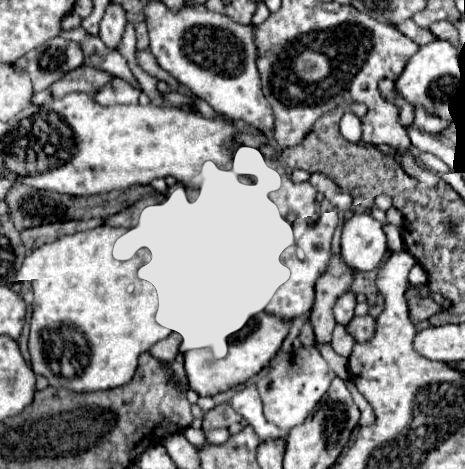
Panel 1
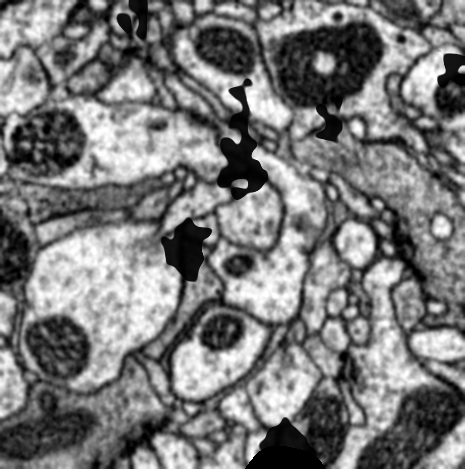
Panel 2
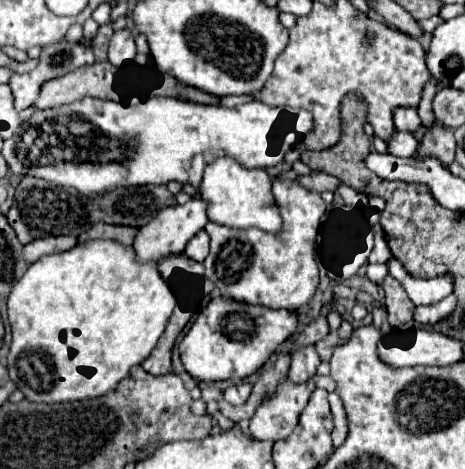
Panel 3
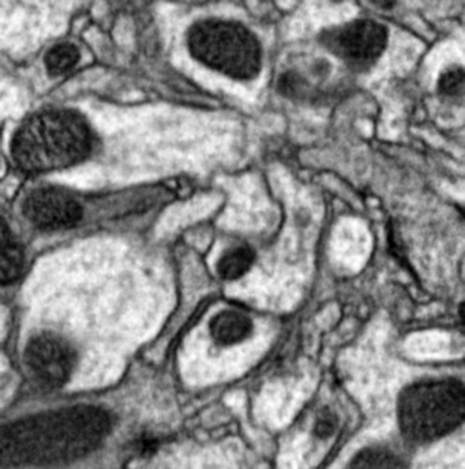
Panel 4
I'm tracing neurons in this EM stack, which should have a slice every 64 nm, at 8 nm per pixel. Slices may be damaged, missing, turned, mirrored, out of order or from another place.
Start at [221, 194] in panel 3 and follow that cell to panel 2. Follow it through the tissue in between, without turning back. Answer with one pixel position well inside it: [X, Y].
[253, 219]

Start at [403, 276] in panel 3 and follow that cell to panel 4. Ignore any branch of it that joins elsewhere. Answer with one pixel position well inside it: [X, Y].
[419, 296]

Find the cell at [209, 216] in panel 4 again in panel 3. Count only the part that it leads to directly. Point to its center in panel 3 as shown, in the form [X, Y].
[168, 234]

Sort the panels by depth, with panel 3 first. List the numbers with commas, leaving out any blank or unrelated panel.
3, 4, 1, 2

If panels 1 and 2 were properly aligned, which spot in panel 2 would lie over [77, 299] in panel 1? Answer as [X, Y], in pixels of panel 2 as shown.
[66, 301]

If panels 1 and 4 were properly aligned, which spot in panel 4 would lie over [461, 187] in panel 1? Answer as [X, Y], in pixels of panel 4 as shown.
[450, 189]

